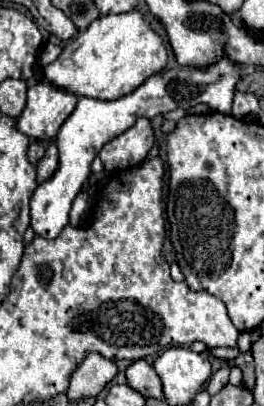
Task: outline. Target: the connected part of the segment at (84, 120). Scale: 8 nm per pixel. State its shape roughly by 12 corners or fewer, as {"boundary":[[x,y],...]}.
{"boundary":[[239,68],[163,70],[117,100],[79,98],[55,136],[59,168],[31,198],[55,238],[97,152],[137,118],[207,102],[231,114]]}

